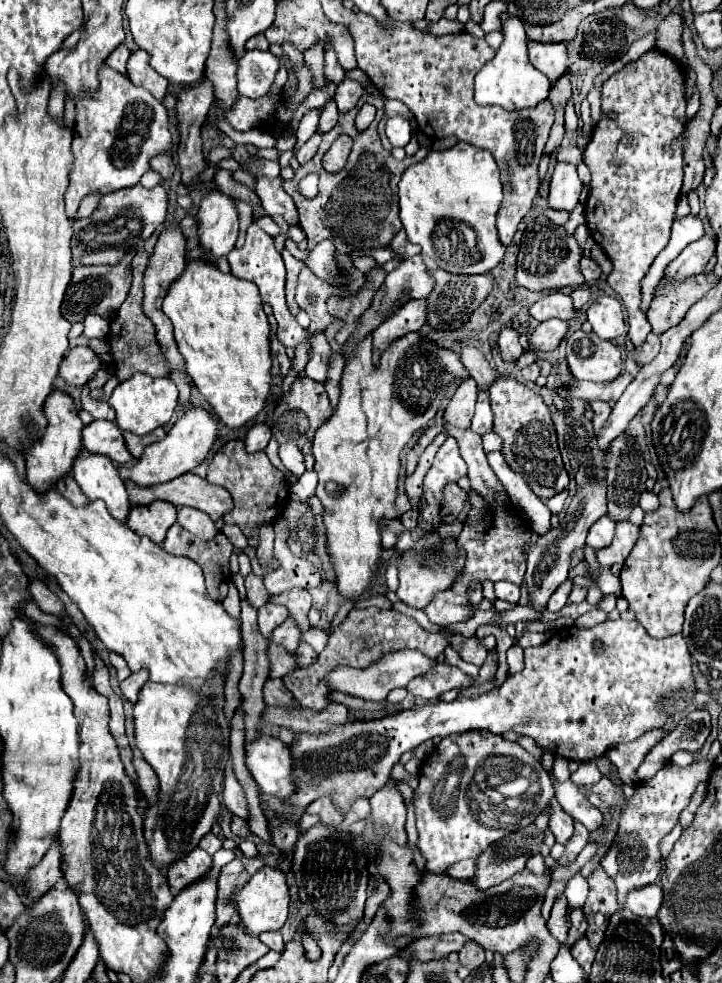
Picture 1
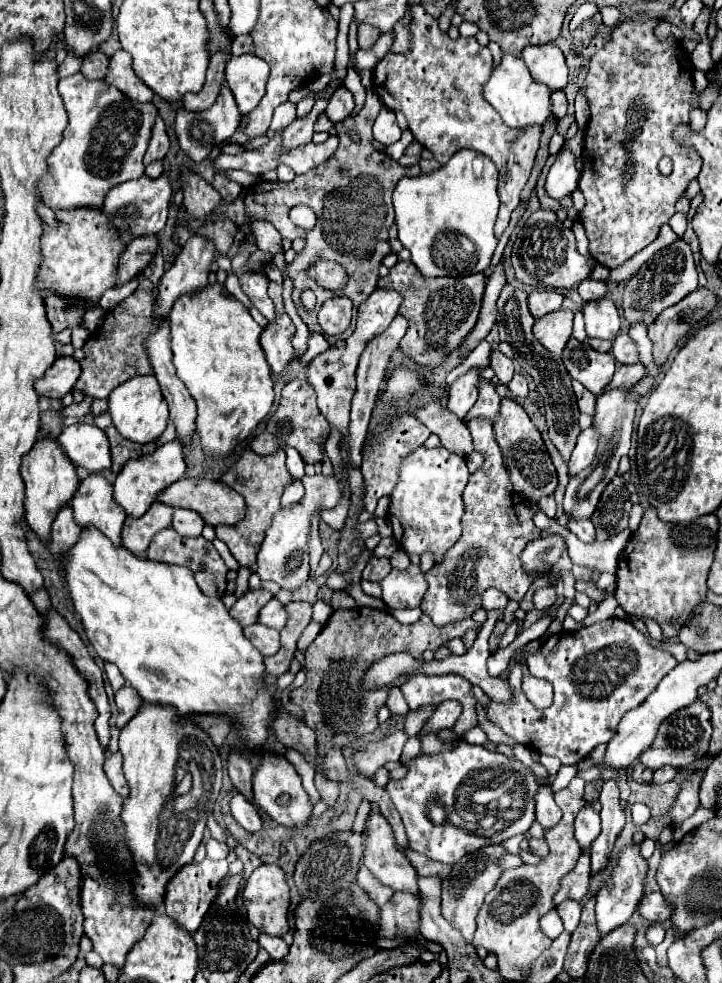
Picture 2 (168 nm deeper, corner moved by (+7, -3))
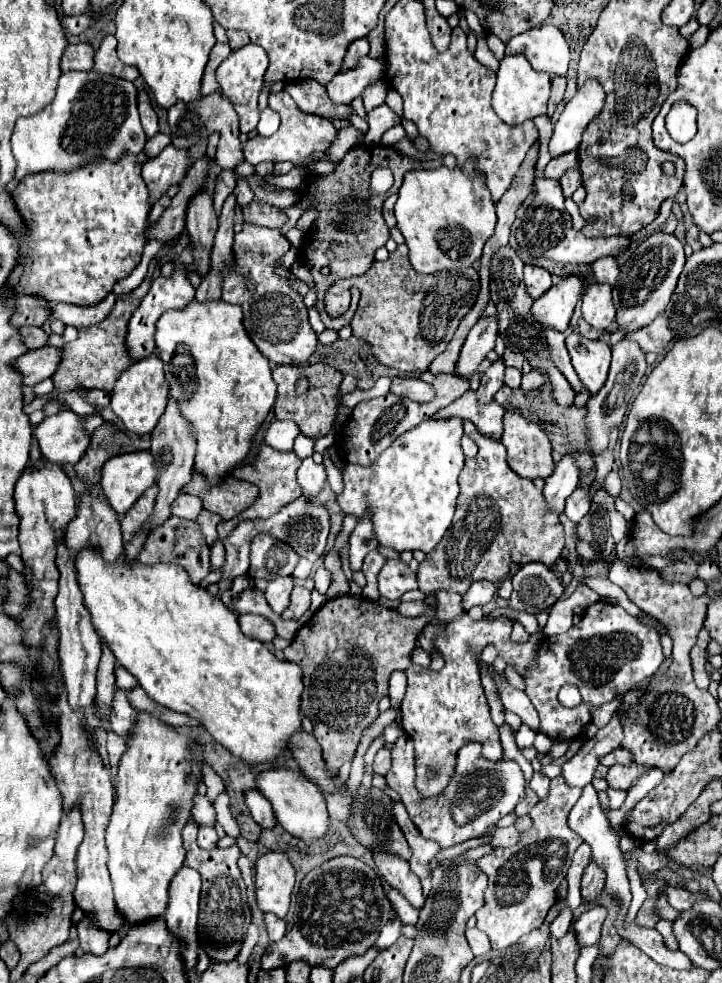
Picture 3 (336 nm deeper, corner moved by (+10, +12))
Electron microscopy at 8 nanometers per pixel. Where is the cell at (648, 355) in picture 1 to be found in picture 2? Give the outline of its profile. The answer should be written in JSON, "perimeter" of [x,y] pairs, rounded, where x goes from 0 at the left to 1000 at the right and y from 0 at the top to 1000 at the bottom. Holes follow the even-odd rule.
{"perimeter":[[[861,339],[861,341],[856,341],[850,345],[850,349],[848,349],[848,361],[859,369],[884,369],[886,367],[881,349],[875,347],[875,343],[870,339]]]}

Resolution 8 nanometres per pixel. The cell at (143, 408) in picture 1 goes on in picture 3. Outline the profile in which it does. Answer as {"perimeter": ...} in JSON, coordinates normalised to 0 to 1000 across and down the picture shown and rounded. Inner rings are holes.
{"perimeter":[[[217,360],[204,362],[201,366],[193,366],[190,370],[181,370],[162,387],[157,399],[154,399],[154,417],[168,425],[173,435],[187,442],[209,442],[209,437],[217,433],[223,421],[229,419],[234,407],[234,391],[226,378],[223,366],[217,366]]]}

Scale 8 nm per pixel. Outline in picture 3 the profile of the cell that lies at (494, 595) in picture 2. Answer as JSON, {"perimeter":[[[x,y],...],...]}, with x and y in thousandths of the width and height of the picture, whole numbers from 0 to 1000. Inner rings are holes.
{"perimeter":[[[675,590],[655,592],[652,598],[641,604],[639,616],[641,616],[644,623],[647,623],[652,616],[661,616],[661,614],[663,614],[663,616],[672,616],[672,614],[677,614],[677,612],[683,610],[686,602],[688,602],[688,596],[686,596],[683,592],[675,592]]]}

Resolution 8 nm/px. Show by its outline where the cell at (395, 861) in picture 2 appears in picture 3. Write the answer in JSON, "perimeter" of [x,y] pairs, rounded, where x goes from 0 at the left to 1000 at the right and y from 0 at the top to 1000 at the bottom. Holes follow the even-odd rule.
{"perimeter":[[[519,869],[519,881],[525,885],[525,889],[536,895],[536,899],[542,903],[550,903],[569,922],[575,922],[578,926],[586,924],[589,920],[589,911],[583,907],[583,897],[580,893],[569,887],[566,877],[550,873],[550,871],[533,871],[533,869]]]}

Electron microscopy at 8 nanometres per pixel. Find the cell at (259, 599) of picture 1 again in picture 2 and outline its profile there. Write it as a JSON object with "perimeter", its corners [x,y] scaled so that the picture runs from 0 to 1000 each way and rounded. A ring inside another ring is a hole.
{"perimeter":[[[343,599],[343,601],[324,613],[324,617],[319,620],[319,624],[321,624],[324,630],[332,632],[335,638],[352,636],[360,617],[363,617],[366,613],[371,613],[374,609],[377,609],[377,603],[374,603],[374,601],[366,601],[366,599]]]}

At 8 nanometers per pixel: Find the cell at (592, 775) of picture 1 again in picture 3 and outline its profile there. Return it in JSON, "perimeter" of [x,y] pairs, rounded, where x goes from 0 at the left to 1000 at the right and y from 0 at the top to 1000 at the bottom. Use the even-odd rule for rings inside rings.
{"perimeter":[[[777,789],[763,793],[758,812],[747,814],[733,830],[738,840],[722,846],[713,861],[686,863],[680,869],[661,875],[661,881],[677,891],[672,920],[661,926],[661,944],[677,952],[683,966],[699,966],[724,950],[747,944],[771,916],[771,901],[783,895],[794,867],[807,859],[805,850],[785,840],[785,830],[802,814],[805,802],[788,802]]]}

